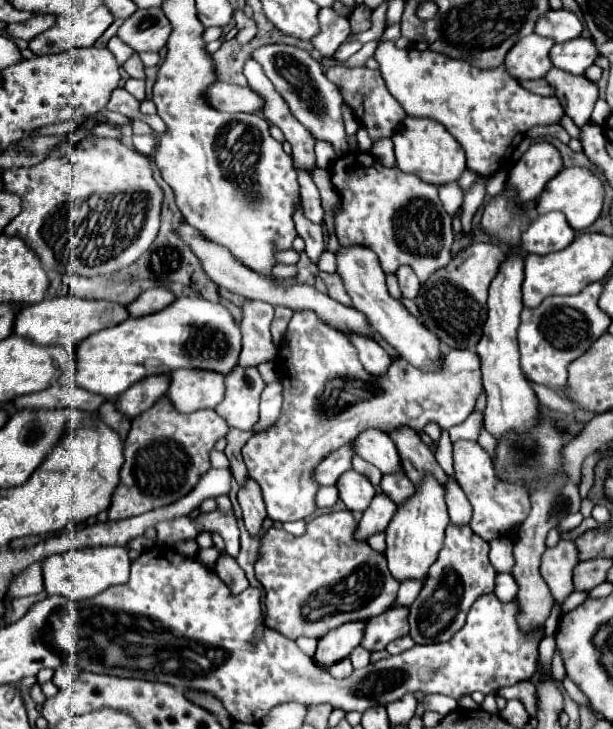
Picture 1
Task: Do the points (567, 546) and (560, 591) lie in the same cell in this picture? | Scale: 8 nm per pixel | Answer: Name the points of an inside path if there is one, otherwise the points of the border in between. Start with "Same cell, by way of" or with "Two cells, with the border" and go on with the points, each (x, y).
Same cell, by way of (568, 564)

